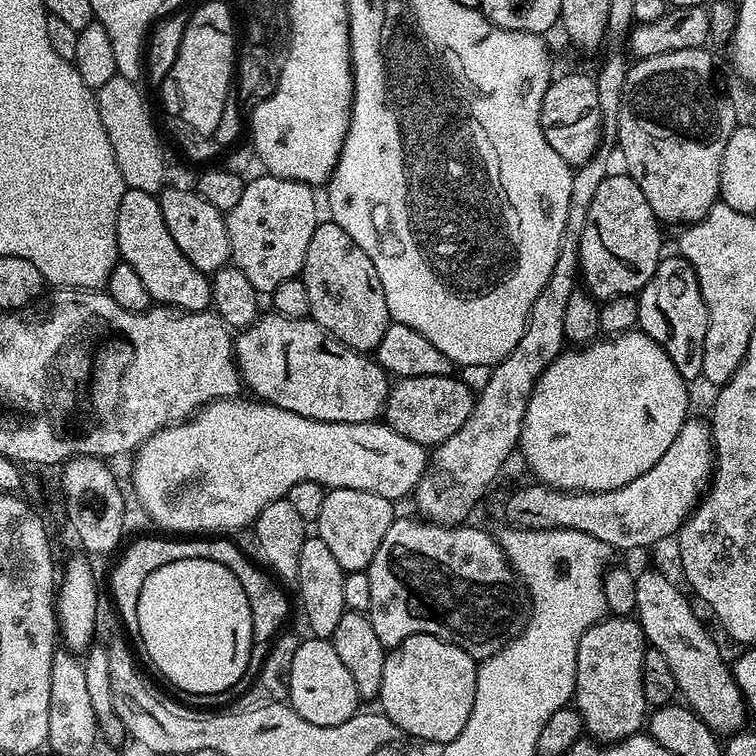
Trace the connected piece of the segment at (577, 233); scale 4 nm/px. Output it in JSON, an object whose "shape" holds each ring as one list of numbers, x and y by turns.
{"shape":[[604,150,597,151,573,171,570,206,566,210,566,226,558,246,558,262,554,262,554,270,546,286,542,286,542,294,538,294,534,306,530,306,518,346,514,346,514,350,510,350,510,354,506,354,506,358,487,373,488,381,475,397,470,418,466,418,457,432,446,438,446,442,431,449,428,468,414,493,416,508,420,511,417,513,423,519,449,526,463,525,467,521,464,519,475,510,476,503,487,494,488,487,499,478,500,467,507,462,508,455,517,451,526,406,532,399,538,378,549,362,566,348,562,321,566,315,566,302,570,302,570,294,578,288,582,230,586,226,590,202,594,202,594,193,609,174,608,156]]}

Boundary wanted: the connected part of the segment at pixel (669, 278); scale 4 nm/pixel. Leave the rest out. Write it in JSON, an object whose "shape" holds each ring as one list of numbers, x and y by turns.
{"shape":[[679,254,665,255,654,270,650,282,638,293,638,325,670,358,672,368,682,374,685,382,703,377,702,350,706,346,708,311,698,286,696,271]]}

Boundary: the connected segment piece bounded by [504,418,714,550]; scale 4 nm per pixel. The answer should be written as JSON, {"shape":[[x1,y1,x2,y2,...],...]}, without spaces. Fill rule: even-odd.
{"shape":[[695,418,685,420,682,430,676,432,674,442,666,446,666,454,658,458,634,482,609,492,566,492,547,487,539,482,532,482,529,488,520,488,508,496,504,504,504,512,511,523,518,528,569,528,582,534,590,534,608,544,609,549,616,548,648,548,667,536,675,537,692,509,700,503,709,487,714,469,714,445,712,434,707,423]]}

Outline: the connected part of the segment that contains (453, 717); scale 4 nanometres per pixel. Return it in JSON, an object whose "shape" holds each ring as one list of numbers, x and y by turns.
{"shape":[[414,634,385,655,379,707,403,735,449,744,462,734,462,726,474,710,477,667,466,650,430,634]]}

